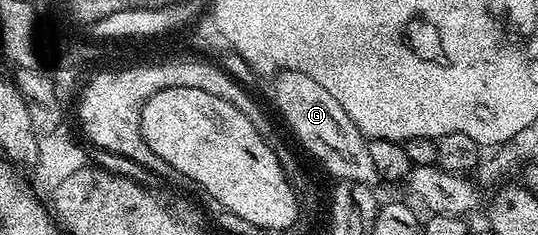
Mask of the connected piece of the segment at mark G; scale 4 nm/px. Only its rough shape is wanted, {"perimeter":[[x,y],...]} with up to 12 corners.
{"perimeter":[[310,75],[272,97],[304,149],[340,181],[375,186],[368,141]]}

